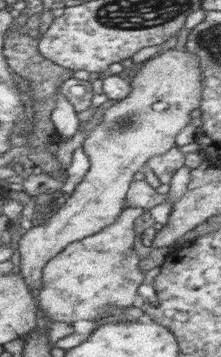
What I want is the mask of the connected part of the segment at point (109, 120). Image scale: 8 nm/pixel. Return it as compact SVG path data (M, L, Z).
M170 45L127 76L129 93L103 110L101 121L85 131L80 147L88 157L89 168L83 179L71 195L61 199L60 206L47 221L33 224L18 240L18 274L25 283L41 289L39 279L49 259L65 246L97 234L116 221L122 211L121 205L127 199L126 191L133 174L141 171L149 159L172 149L175 136L191 121L189 113L200 105L202 71L198 62L195 55L186 50L176 51Z

